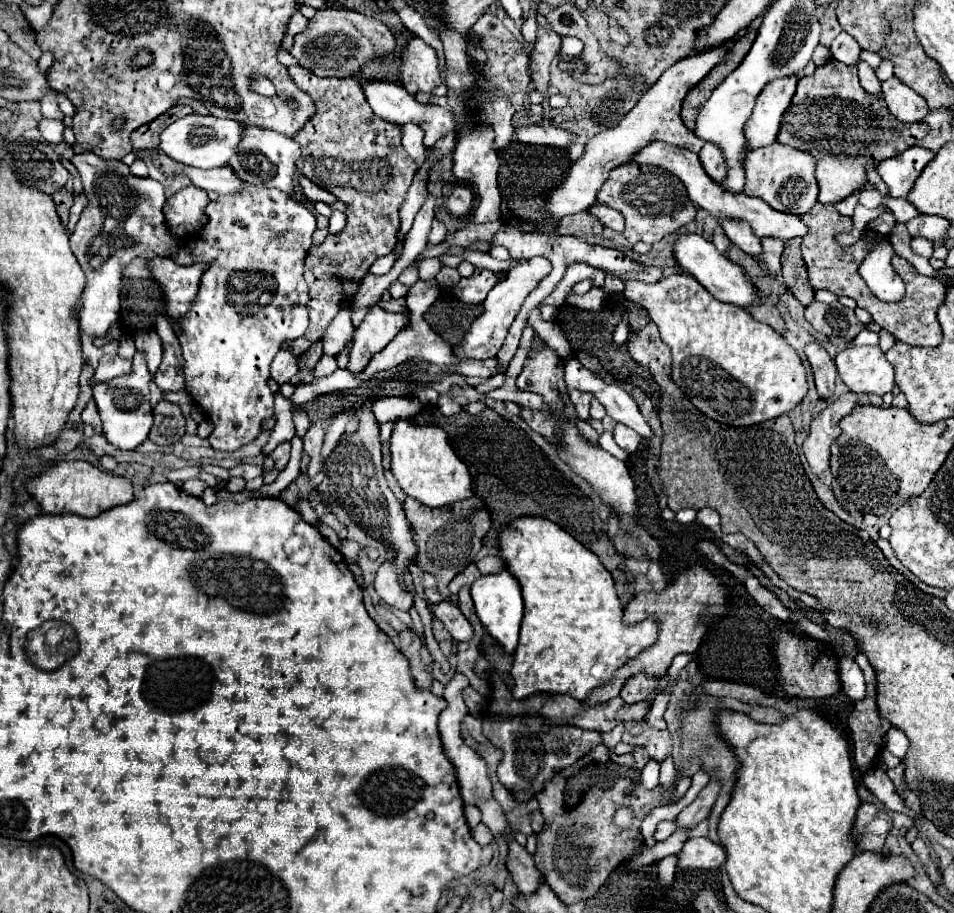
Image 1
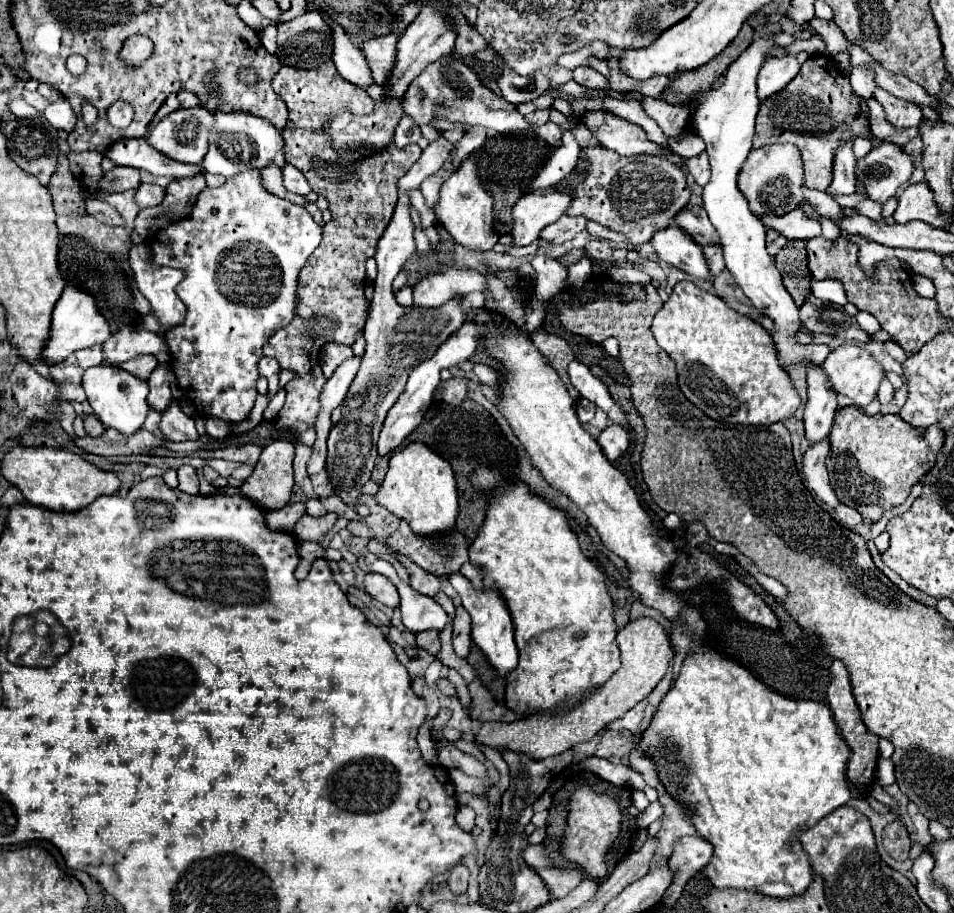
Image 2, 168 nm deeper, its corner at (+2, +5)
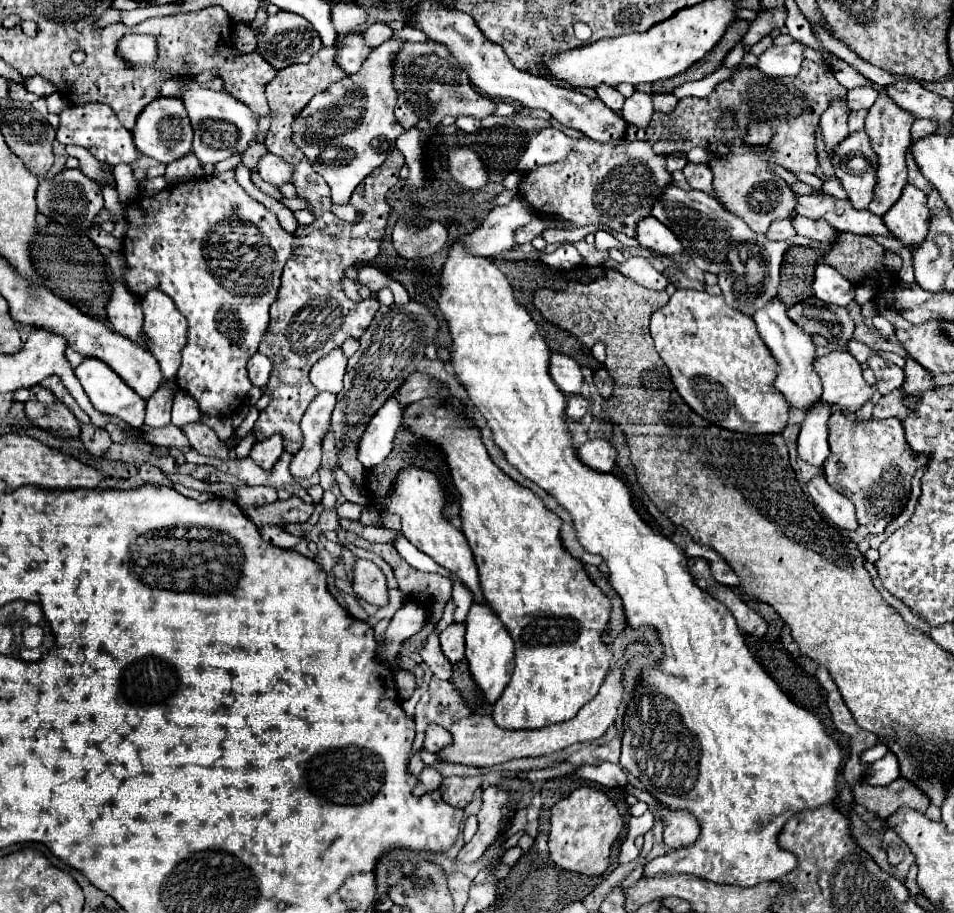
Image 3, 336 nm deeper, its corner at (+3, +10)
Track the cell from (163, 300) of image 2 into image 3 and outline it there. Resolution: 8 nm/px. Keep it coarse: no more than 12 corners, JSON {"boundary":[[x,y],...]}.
{"boundary":[[159,289],[141,297],[149,351],[177,377],[187,321]]}

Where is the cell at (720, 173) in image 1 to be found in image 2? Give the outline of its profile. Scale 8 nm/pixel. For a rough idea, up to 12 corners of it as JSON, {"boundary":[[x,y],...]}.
{"boundary":[[706,152],[686,160],[688,174],[698,186],[710,180]]}

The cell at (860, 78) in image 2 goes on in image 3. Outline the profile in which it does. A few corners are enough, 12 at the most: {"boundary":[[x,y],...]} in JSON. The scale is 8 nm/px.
{"boundary":[[855,87],[847,93],[851,111],[869,109],[877,99],[873,87]]}

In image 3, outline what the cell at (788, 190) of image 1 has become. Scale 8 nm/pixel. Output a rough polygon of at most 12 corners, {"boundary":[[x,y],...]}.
{"boundary":[[769,149],[711,159],[717,201],[765,233],[797,195]]}

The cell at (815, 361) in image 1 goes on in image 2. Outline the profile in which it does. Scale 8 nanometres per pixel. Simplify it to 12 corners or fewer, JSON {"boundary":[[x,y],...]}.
{"boundary":[[810,366],[804,428],[808,444],[828,438],[836,410],[822,366]]}

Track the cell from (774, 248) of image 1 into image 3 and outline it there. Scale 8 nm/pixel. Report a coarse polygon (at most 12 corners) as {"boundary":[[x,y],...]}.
{"boundary":[[791,219],[773,221],[765,233],[771,241],[787,241],[795,235]]}

